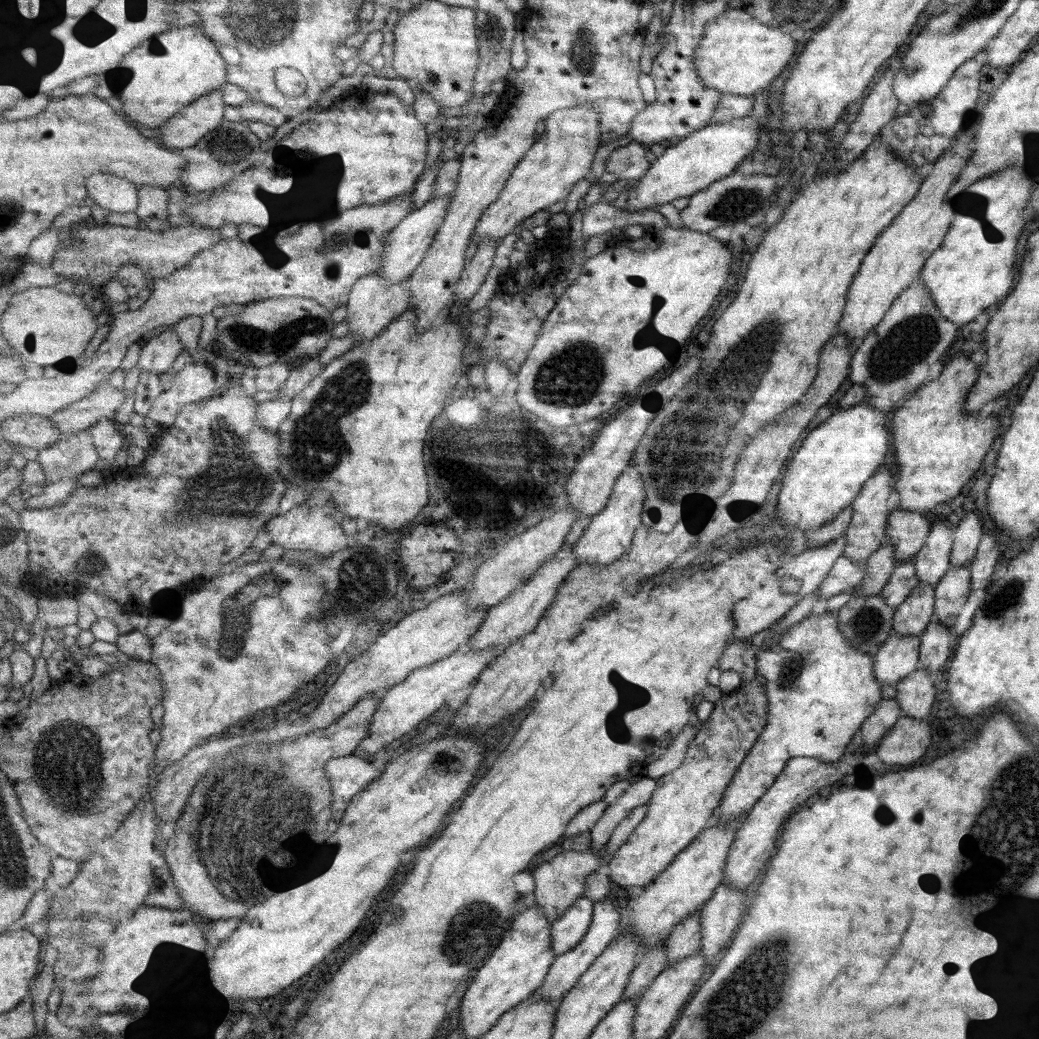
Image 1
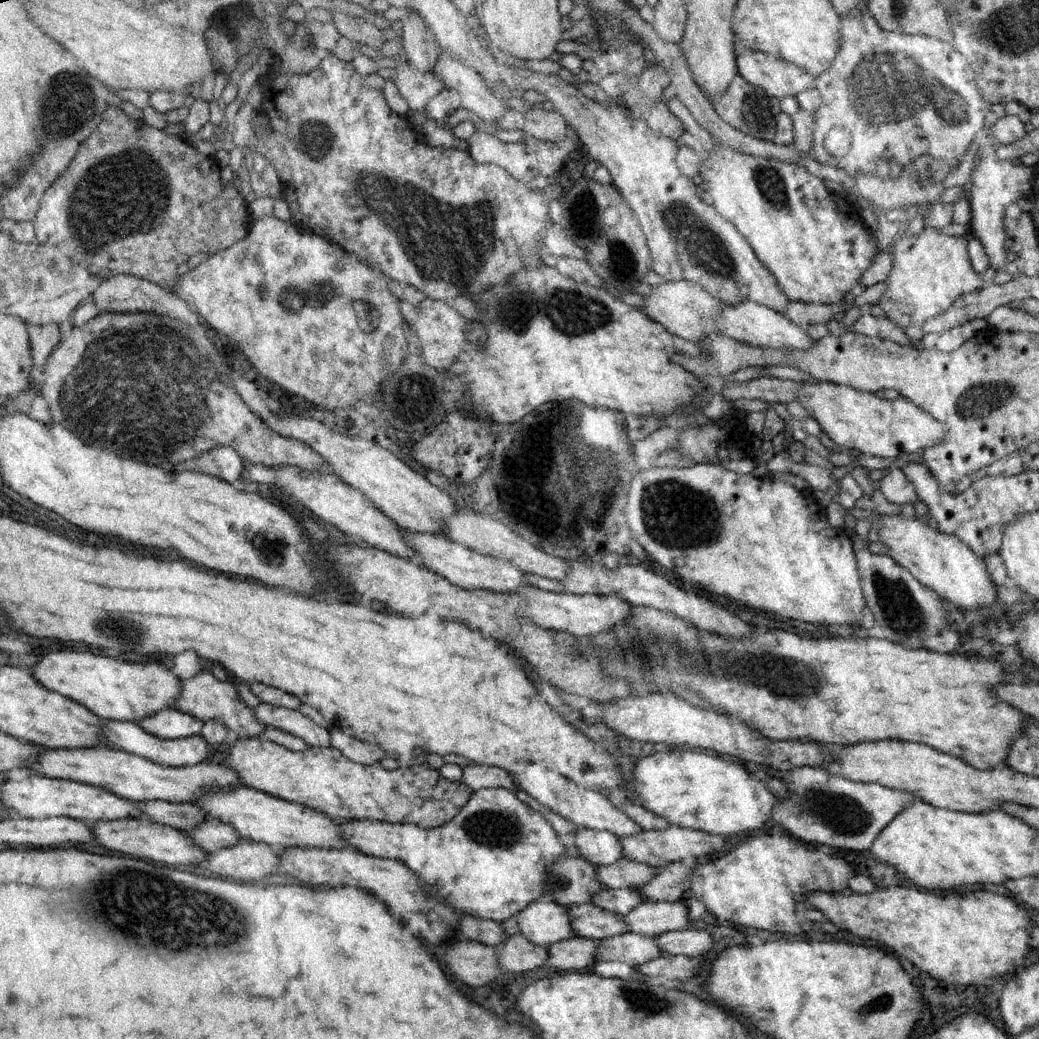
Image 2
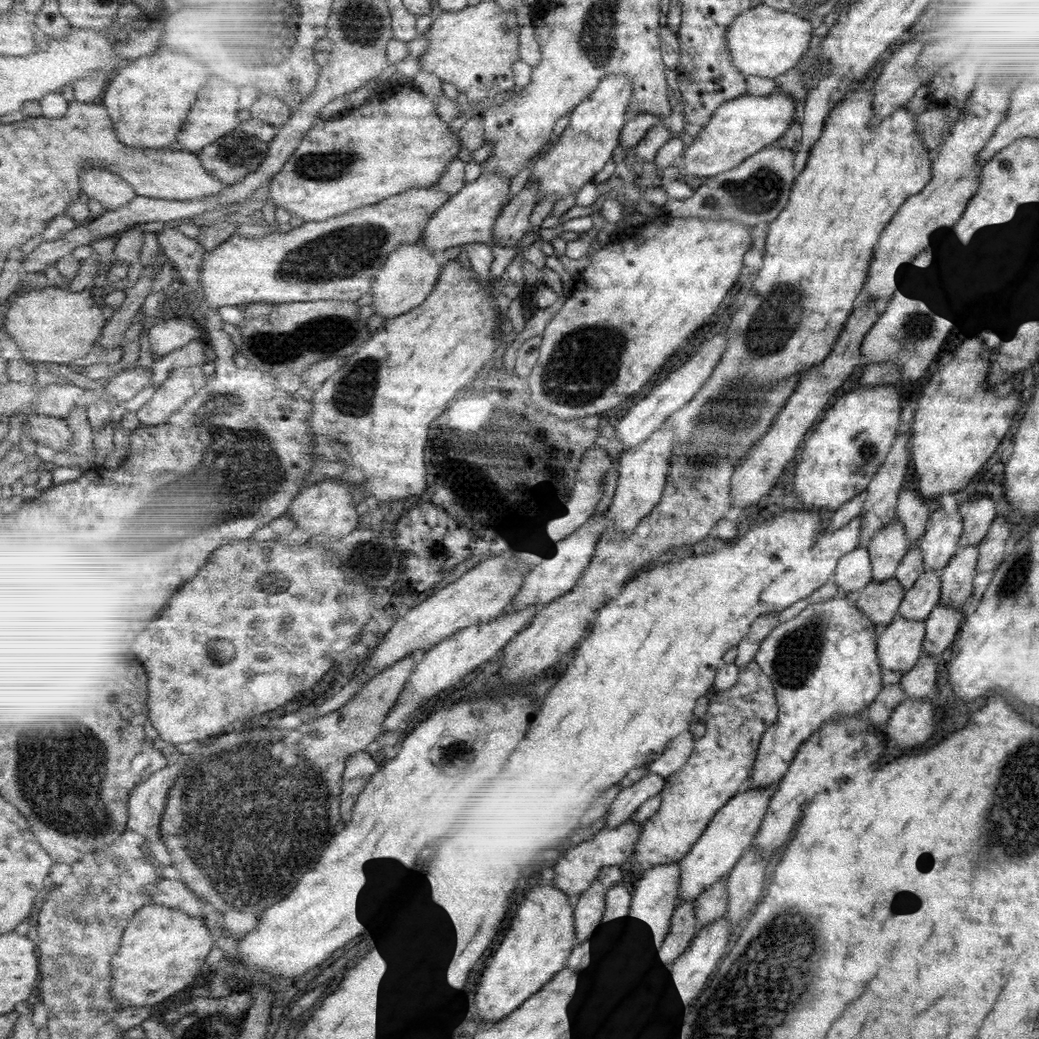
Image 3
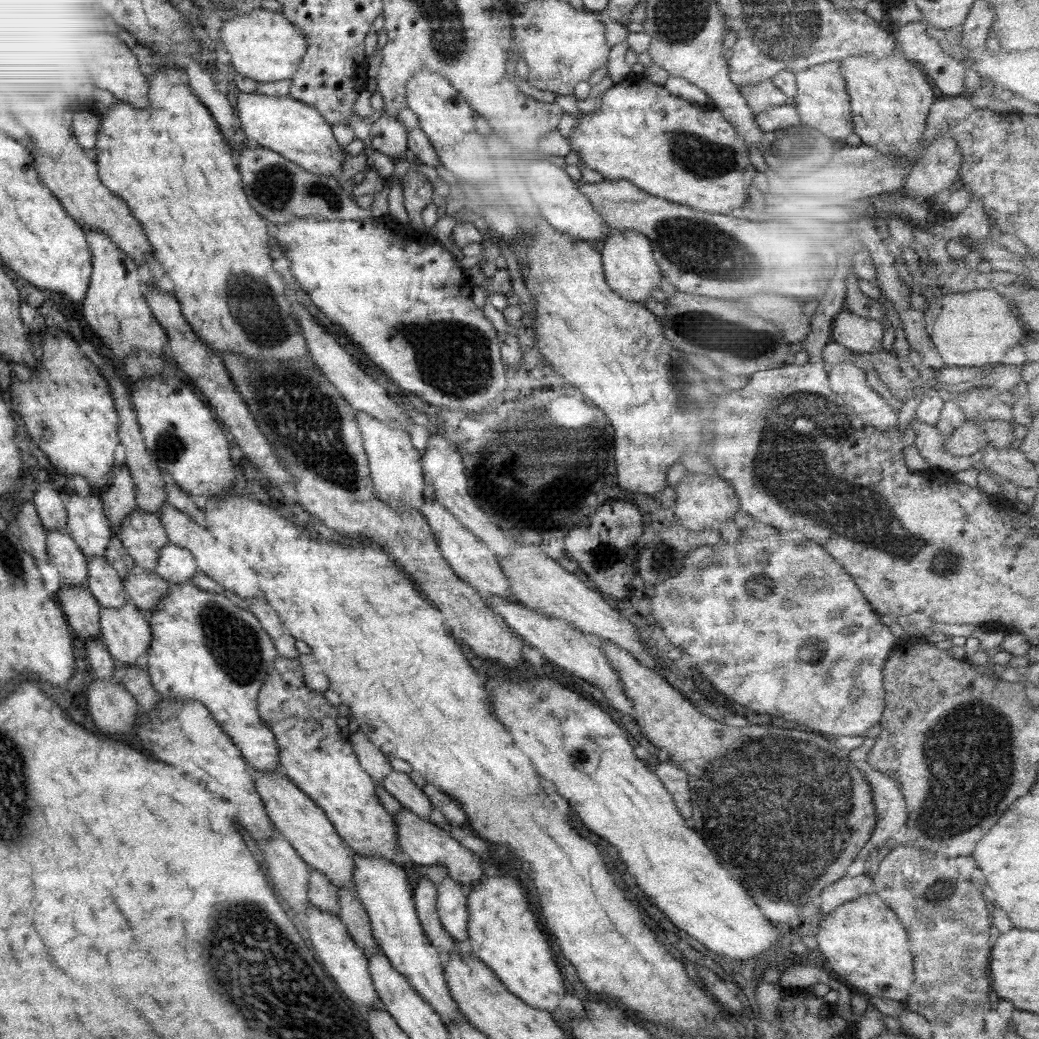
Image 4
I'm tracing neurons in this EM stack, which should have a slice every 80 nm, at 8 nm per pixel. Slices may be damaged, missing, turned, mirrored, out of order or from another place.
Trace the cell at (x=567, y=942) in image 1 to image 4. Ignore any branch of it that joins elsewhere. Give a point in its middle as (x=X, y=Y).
(x=449, y=897)

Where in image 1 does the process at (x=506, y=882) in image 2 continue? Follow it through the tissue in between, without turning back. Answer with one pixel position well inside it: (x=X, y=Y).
(x=819, y=688)

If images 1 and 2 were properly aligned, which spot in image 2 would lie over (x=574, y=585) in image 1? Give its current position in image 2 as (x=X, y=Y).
(x=480, y=595)

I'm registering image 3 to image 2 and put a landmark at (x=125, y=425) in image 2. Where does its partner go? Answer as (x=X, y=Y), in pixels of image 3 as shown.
(x=278, y=851)

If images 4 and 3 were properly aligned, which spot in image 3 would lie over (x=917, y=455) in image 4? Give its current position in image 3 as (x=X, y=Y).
(x=114, y=453)

